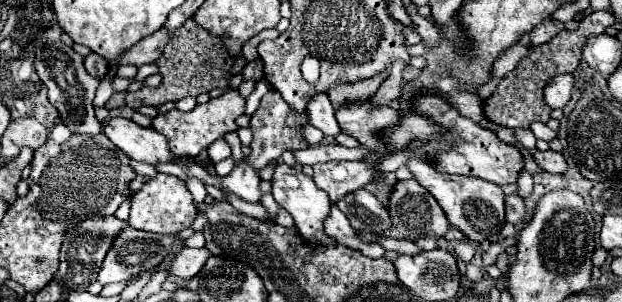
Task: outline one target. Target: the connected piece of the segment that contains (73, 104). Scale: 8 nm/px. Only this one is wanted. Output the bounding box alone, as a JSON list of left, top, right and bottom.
[34,23,102,135]

